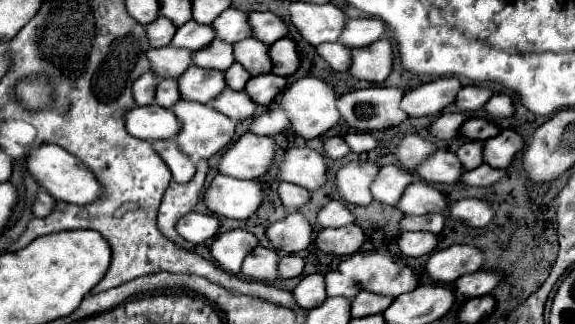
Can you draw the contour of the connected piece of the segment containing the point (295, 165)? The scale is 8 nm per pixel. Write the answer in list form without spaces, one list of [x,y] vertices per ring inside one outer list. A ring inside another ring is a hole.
[[[290,148],[278,166],[280,180],[284,182],[320,182],[320,184],[300,184],[306,190],[316,190],[326,182],[324,156],[312,148]]]

